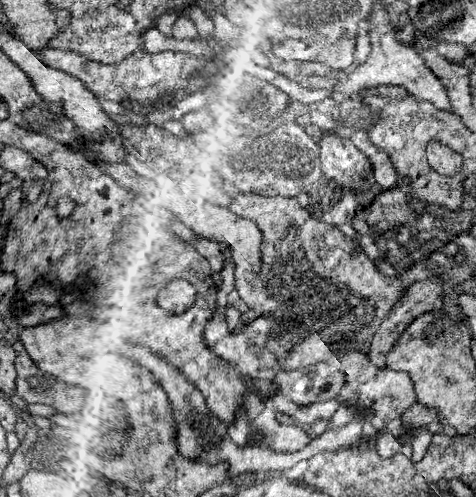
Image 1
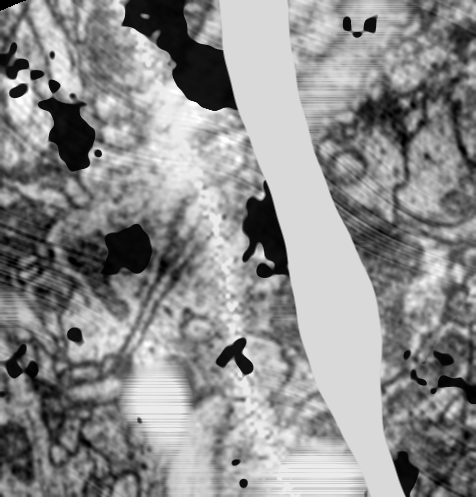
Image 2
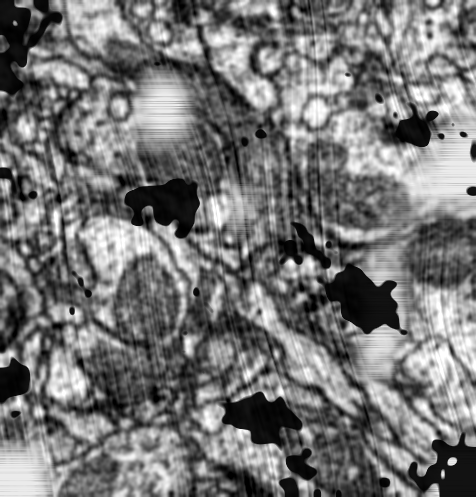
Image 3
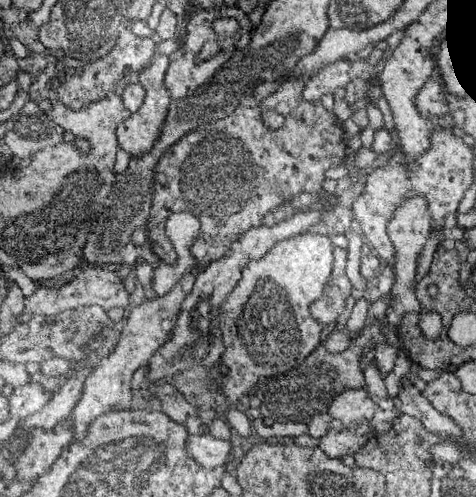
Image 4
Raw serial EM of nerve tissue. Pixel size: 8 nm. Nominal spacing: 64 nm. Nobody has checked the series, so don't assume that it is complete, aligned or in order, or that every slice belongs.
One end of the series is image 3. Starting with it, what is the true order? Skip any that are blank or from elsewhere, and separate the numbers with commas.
3, 4, 1, 2

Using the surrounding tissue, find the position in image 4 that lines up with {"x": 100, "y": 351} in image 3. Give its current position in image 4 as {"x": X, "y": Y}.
{"x": 316, "y": 378}

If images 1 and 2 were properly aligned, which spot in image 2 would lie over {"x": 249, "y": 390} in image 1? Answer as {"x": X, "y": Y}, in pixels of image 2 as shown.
{"x": 238, "y": 195}

